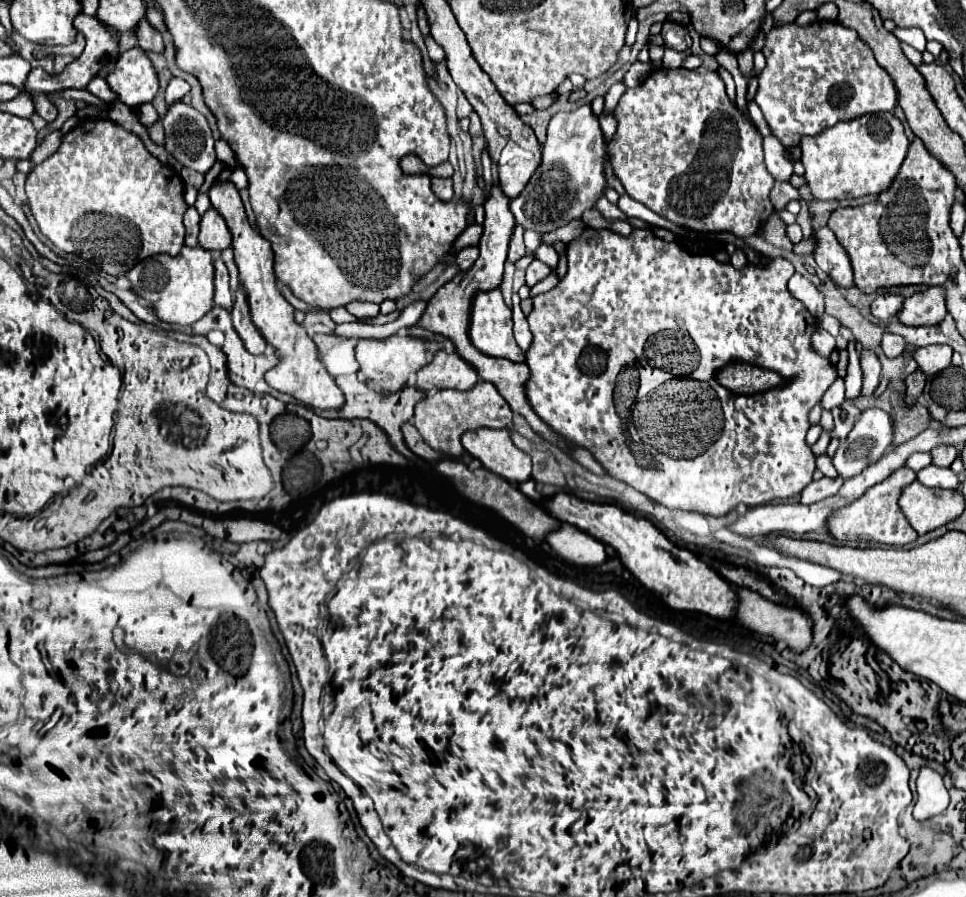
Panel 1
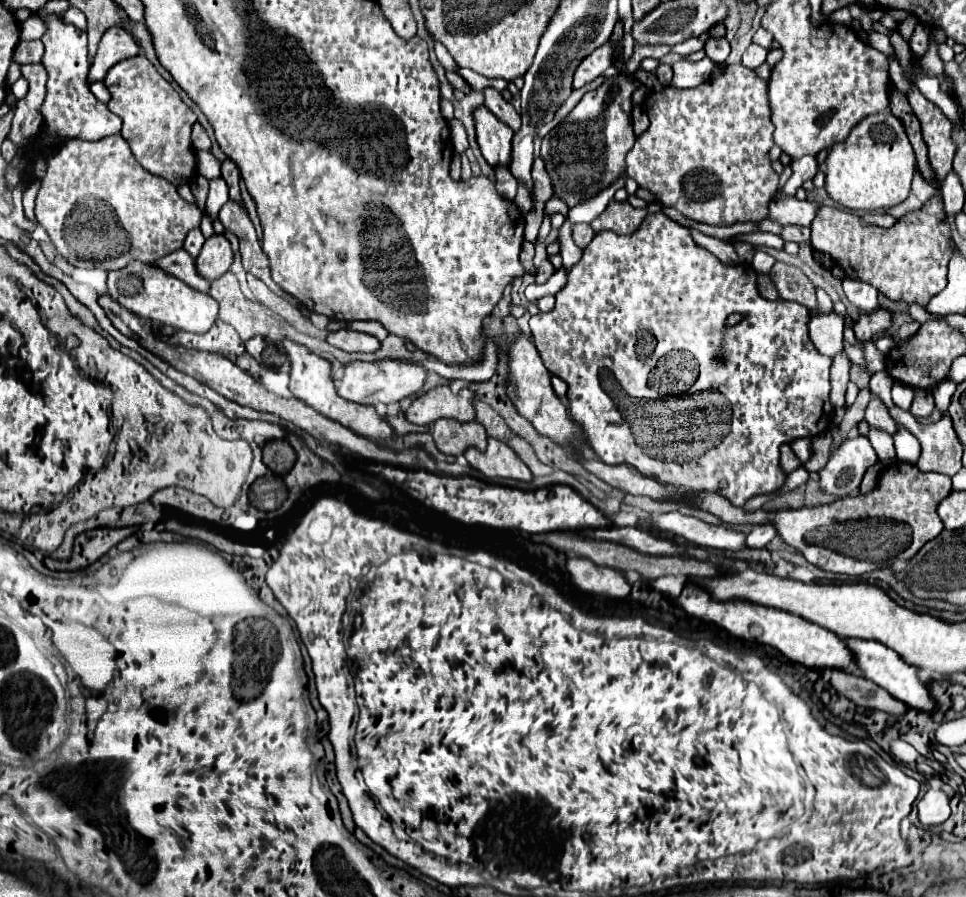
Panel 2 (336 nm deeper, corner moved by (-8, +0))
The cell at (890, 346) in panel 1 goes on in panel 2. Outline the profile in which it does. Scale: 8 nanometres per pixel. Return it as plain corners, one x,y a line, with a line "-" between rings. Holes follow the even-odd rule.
873,398
867,406
867,412
865,412
865,422
871,426
871,428
877,428
877,430
883,430
887,434
895,434
897,432
897,424
893,422
893,418
887,414
887,408
883,406
883,402
879,398

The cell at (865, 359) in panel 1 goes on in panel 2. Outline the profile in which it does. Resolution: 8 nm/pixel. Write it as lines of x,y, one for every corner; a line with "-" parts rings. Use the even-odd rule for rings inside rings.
895,382
893,384
893,402
901,408
901,410
909,410
911,402
913,402
913,390

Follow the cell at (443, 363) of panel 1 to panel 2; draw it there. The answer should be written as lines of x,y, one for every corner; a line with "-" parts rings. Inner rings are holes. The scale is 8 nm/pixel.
439,386
413,400
405,416
409,422
419,426
431,426
439,418
471,422
475,418
473,398
475,394
467,388
461,390
459,394
453,394
449,386

